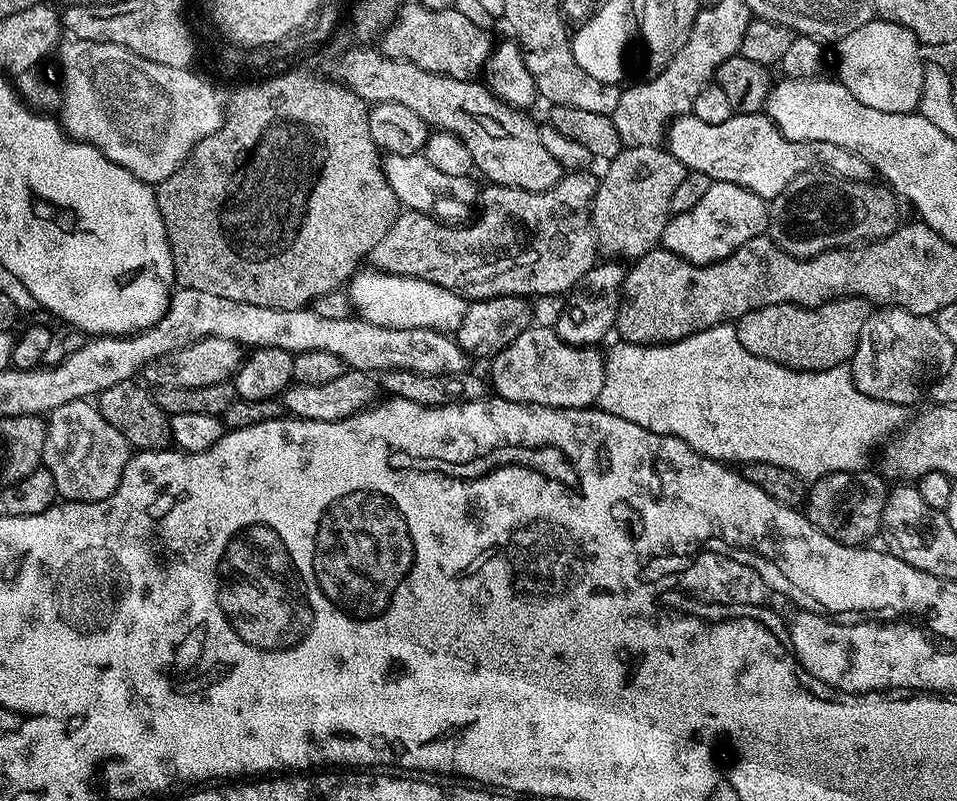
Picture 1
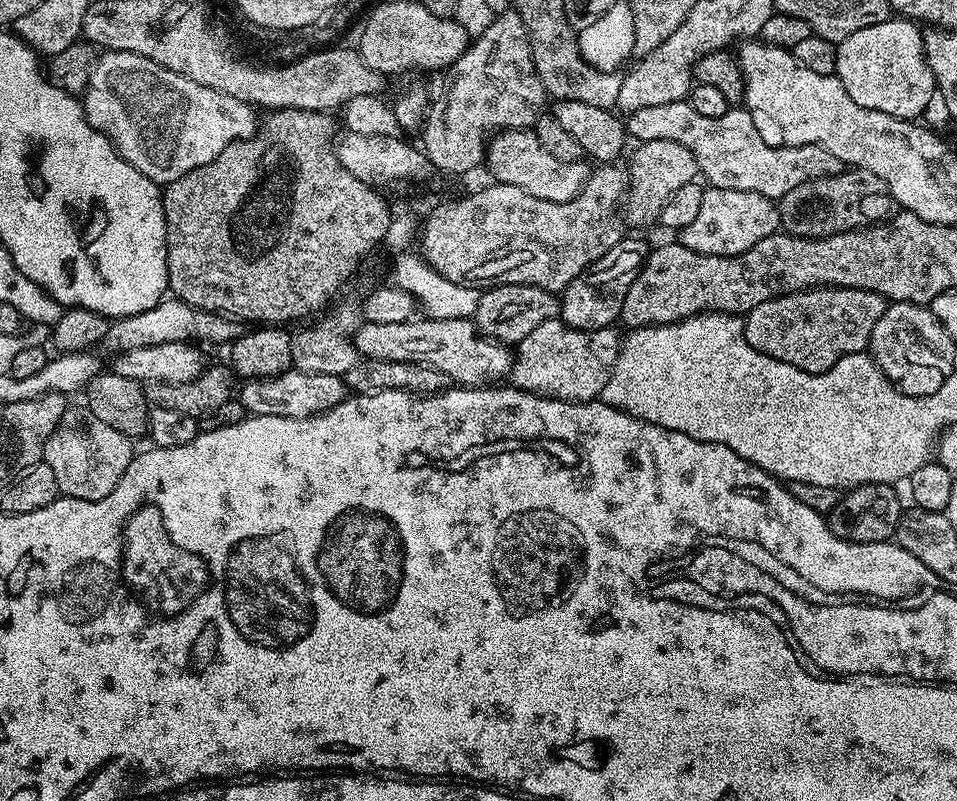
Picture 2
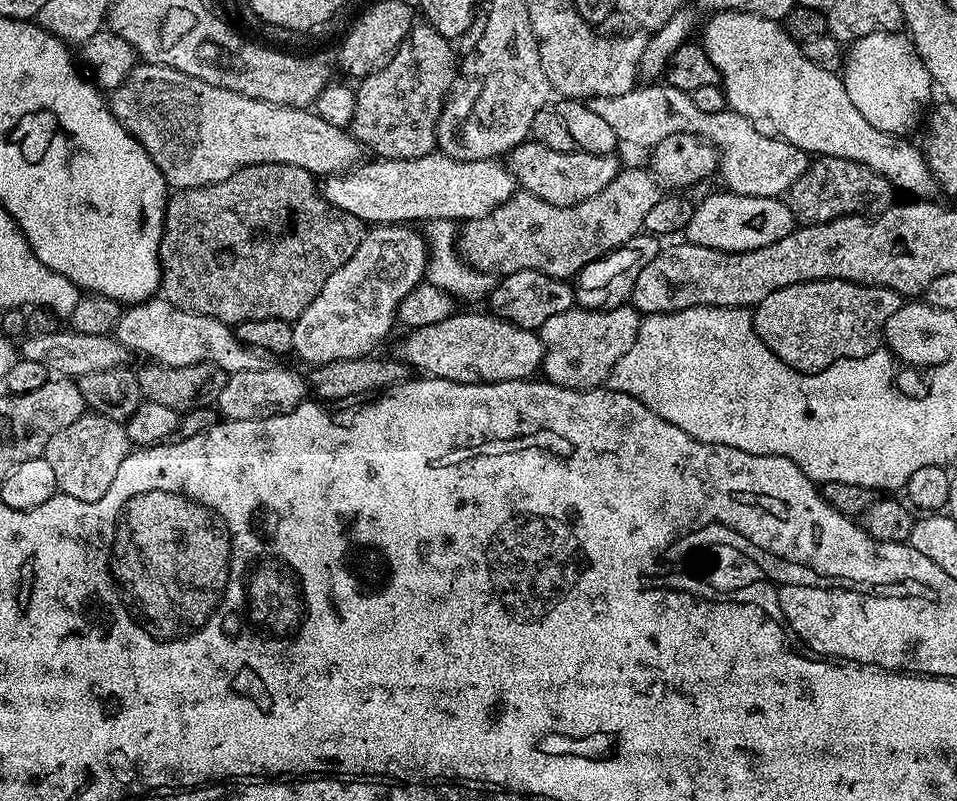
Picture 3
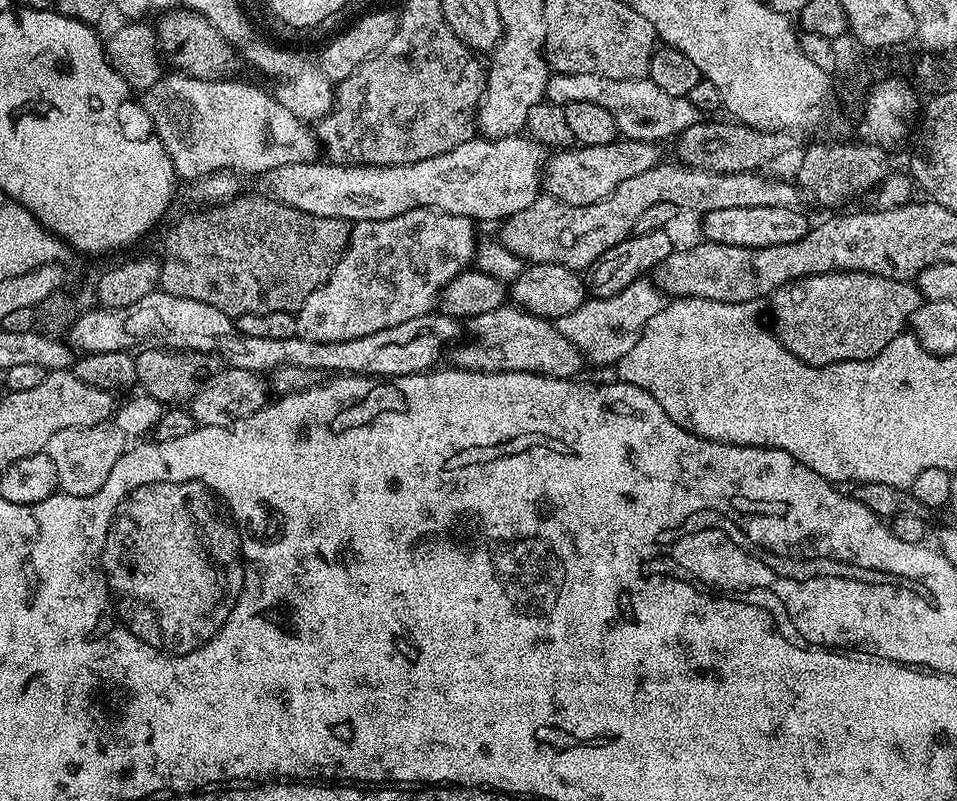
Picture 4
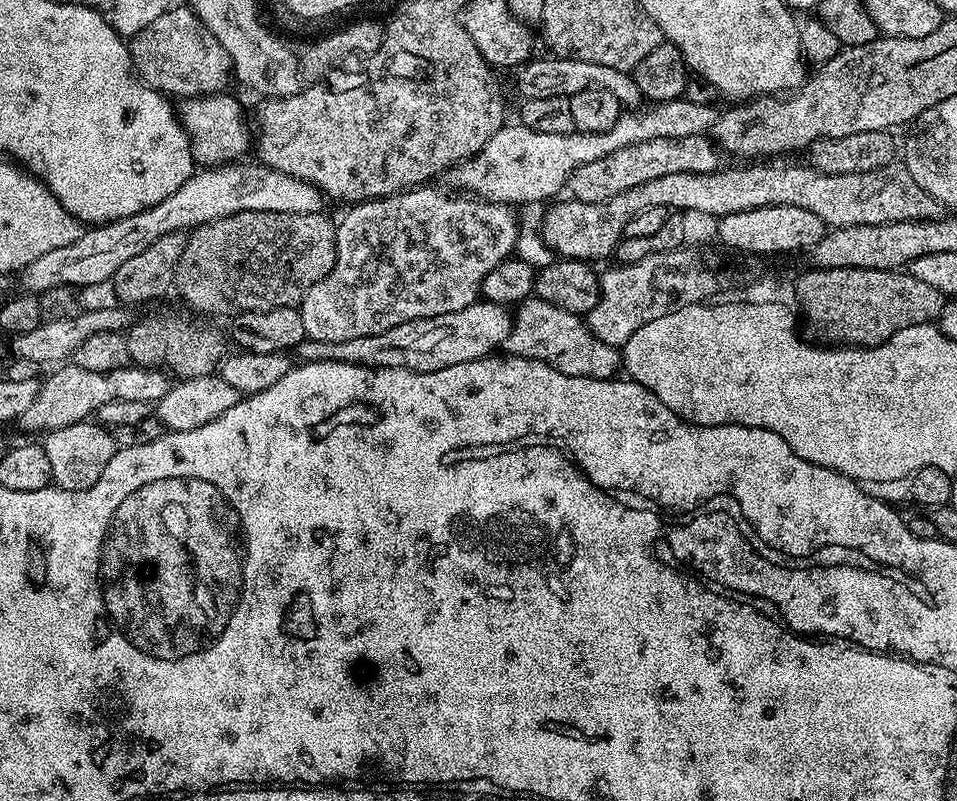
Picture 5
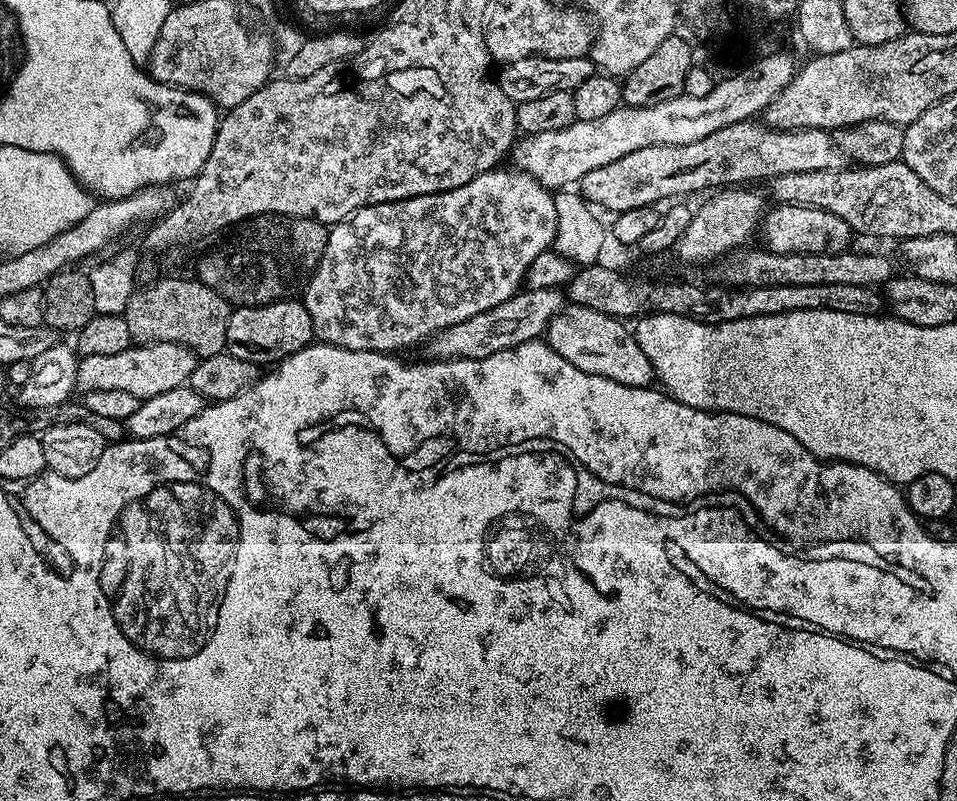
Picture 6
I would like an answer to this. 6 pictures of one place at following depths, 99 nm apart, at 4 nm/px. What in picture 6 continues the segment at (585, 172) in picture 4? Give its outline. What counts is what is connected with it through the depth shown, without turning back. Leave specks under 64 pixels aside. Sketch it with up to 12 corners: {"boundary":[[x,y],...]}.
{"boundary":[[763,122],[646,146],[580,179],[615,214],[842,168],[823,128]]}

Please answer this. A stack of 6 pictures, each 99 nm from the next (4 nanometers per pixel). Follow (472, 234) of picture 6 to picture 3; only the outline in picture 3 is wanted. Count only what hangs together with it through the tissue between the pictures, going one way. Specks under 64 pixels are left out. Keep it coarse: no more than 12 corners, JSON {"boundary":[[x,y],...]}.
{"boundary":[[408,224],[358,250],[291,321],[315,366],[373,355],[425,279]]}

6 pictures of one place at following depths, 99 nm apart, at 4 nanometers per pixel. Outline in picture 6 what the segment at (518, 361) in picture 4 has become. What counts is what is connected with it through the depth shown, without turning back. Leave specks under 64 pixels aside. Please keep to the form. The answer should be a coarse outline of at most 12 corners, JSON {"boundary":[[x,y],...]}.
{"boundary":[[569,303],[546,343],[622,386],[653,383],[623,319]]}

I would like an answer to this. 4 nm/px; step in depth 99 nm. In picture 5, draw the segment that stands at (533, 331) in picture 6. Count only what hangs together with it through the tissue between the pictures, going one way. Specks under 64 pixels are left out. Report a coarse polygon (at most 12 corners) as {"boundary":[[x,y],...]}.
{"boundary":[[480,298],[350,342],[305,338],[304,362],[411,372],[503,349],[513,313]]}

